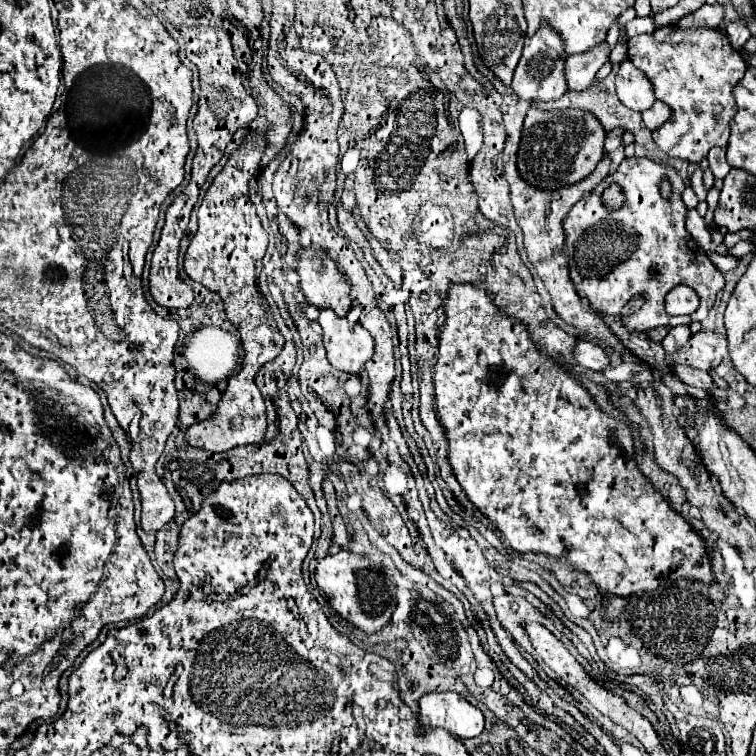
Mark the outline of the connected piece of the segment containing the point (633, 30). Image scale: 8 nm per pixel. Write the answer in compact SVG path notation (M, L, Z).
M635 18L627 24L627 36L633 38L633 36L639 36L639 34L649 34L653 32L655 24L653 24L653 18Z

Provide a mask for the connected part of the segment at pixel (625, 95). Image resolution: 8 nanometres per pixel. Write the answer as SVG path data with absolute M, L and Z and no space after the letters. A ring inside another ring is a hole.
M625 58L619 66L615 86L617 86L617 98L631 110L643 112L651 108L655 102L653 86L645 78L645 74L637 70L633 62L629 62L629 58Z

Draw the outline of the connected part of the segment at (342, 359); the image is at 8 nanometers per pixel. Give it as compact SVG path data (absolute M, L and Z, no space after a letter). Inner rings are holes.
M321 310L319 320L323 328L323 346L329 362L347 374L359 374L365 362L373 356L373 338L361 324L351 324L339 318L333 310Z

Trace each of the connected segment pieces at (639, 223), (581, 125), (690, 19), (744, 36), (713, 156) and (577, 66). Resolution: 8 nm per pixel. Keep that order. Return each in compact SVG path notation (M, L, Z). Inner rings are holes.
M625 158L619 168L581 198L563 220L569 272L577 294L585 298L595 312L619 318L629 332L647 332L659 326L673 328L705 320L717 292L725 286L723 274L685 230L687 208L681 200L683 188L685 184L673 168L665 168L649 158ZM663 180L671 182L669 198L661 196L659 186ZM611 182L617 182L627 196L625 206L617 212L609 212L601 202L601 194ZM649 270L655 270L655 278L649 276ZM677 284L689 284L699 294L701 306L693 316L673 318L665 312L665 294ZM635 294L645 294L647 302L631 316L621 316L623 306Z
M529 108L517 150L517 170L525 182L543 190L577 184L581 178L589 176L603 158L603 140L605 130L597 118L585 110L567 108L543 112Z
M703 4L693 14L683 16L677 22L677 26L683 28L683 30L687 30L687 28L693 28L693 30L697 30L697 28L715 28L721 22L723 14L725 12L723 12L723 8L719 4Z
M731 22L731 24L727 26L727 36L729 36L731 46L733 46L735 52L741 52L743 46L745 46L745 42L751 38L749 30L747 30L741 22Z
M717 146L717 148L709 150L707 160L709 160L709 168L711 168L711 172L713 172L715 178L725 178L725 174L729 174L731 166L729 166L729 162L725 158L725 148Z
M601 42L589 52L573 54L565 62L565 80L569 92L581 92L593 84L593 78L597 70L607 62L609 58L609 46L607 42Z

